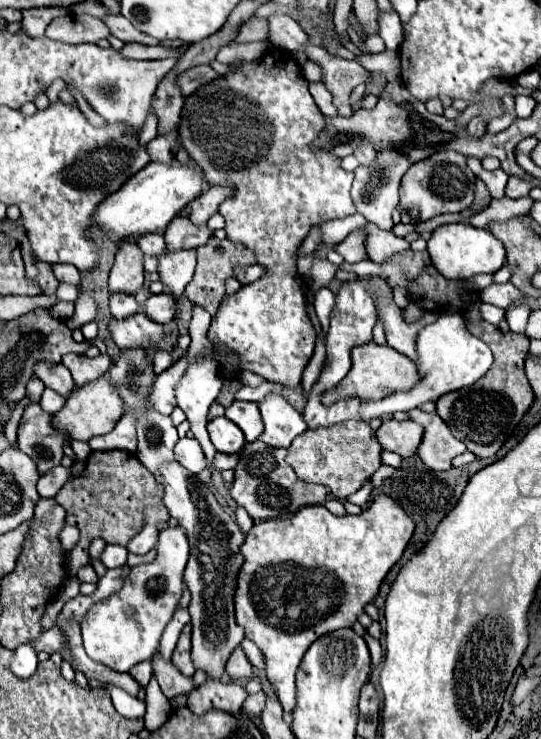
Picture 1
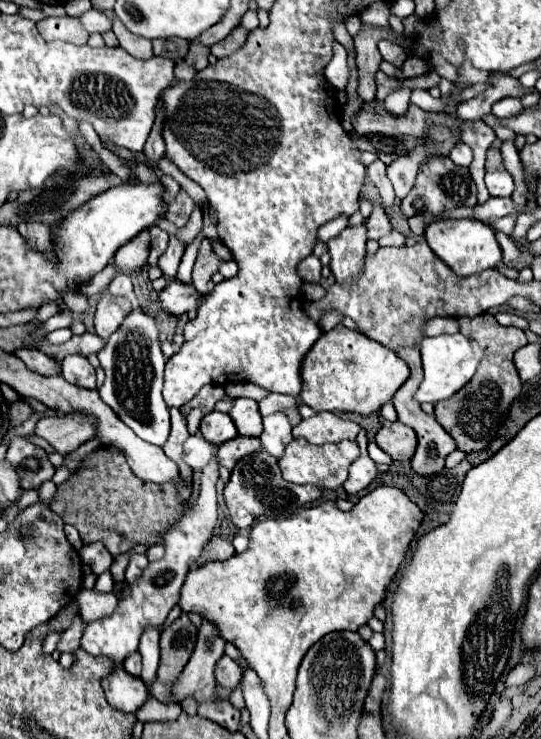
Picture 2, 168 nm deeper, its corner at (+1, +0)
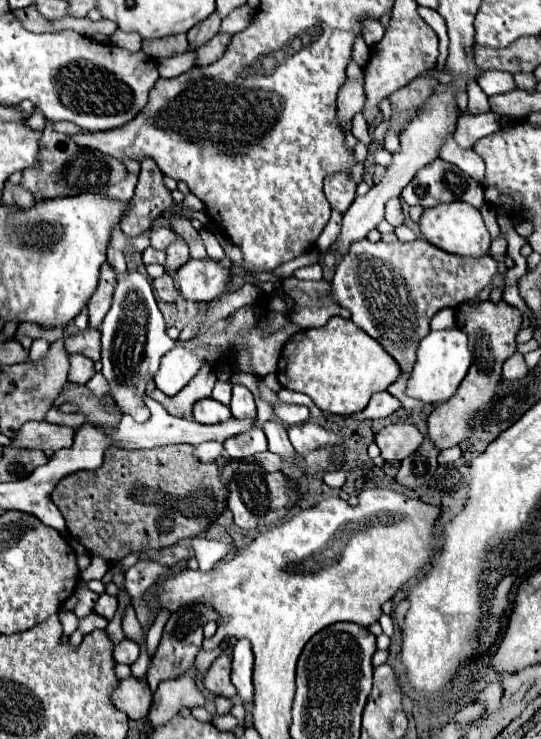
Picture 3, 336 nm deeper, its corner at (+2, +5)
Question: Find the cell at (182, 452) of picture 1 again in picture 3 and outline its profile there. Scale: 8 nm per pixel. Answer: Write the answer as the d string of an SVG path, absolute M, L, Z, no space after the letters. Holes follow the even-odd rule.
M206 441L194 447L194 455L204 463L214 463L220 457L220 453L222 453L222 443L216 441Z

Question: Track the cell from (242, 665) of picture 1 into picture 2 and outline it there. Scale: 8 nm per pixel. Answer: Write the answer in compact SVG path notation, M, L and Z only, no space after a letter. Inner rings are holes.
M223 656L215 666L215 680L223 688L233 690L241 682L241 672L243 672L243 668L235 660L231 660L229 656Z

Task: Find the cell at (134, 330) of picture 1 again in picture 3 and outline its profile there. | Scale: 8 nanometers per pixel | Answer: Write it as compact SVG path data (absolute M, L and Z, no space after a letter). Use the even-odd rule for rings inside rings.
M104 263L100 269L100 281L98 287L88 303L88 313L90 313L90 327L98 327L102 323L102 319L106 317L110 305L112 305L112 297L114 297L114 287L116 287L116 273L114 269Z

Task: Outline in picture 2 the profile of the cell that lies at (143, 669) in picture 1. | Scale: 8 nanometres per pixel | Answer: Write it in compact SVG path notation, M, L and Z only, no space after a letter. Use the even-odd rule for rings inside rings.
M139 652L129 654L129 658L125 658L125 662L123 662L123 668L125 668L131 676L139 676L139 674L141 674L141 654L139 654Z

